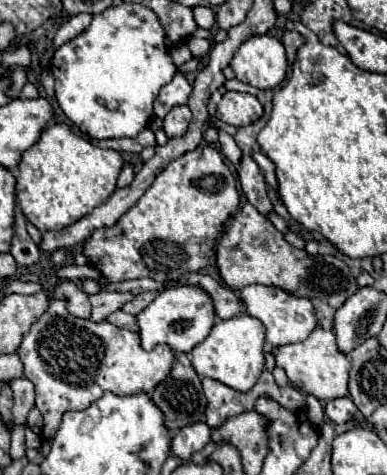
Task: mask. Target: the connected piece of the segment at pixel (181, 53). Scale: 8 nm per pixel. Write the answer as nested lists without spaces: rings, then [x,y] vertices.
[[[186,42],[174,44],[174,46],[170,48],[170,54],[172,54],[172,60],[174,60],[174,64],[176,64],[176,66],[180,66],[180,64],[184,64],[184,62],[192,60],[192,52],[190,52],[190,48],[188,48],[188,44],[186,44]]]

